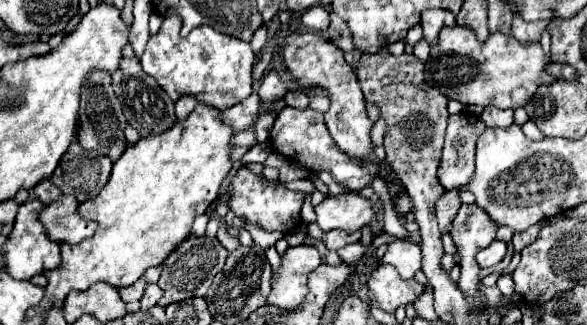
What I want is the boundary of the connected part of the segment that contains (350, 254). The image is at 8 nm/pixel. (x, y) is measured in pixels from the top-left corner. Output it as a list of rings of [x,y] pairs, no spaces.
[[[356,242],[355,244],[347,245],[345,248],[340,249],[339,254],[343,254],[340,256],[343,257],[345,263],[353,264],[361,260],[367,250],[367,246],[362,245],[360,242]]]

